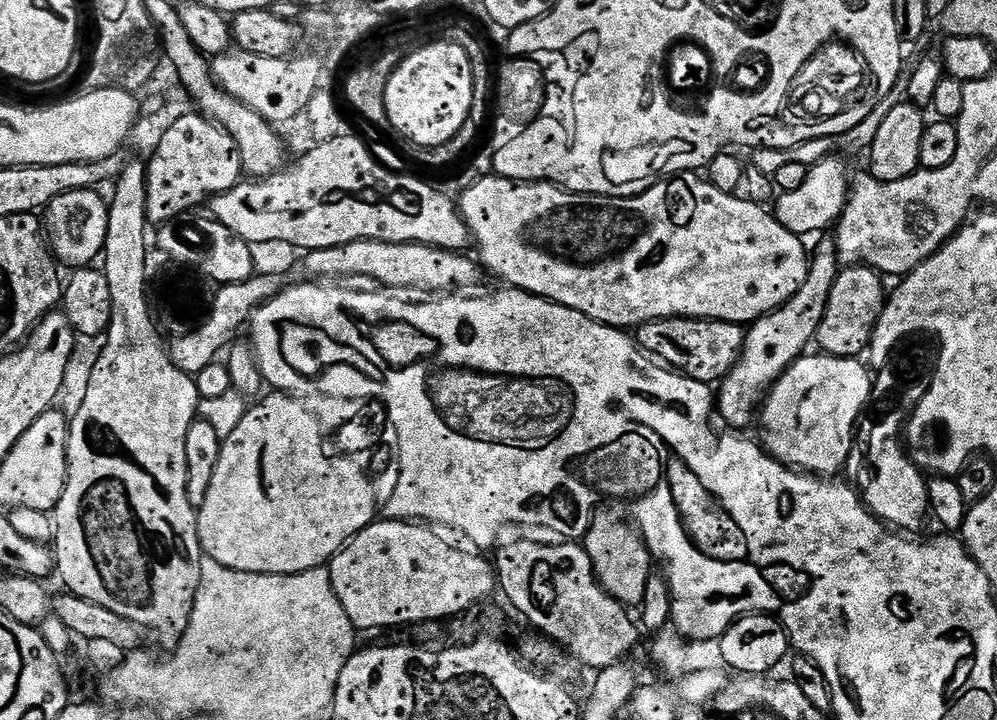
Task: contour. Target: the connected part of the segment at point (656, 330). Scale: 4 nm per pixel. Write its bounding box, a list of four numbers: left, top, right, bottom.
[634,316,745,386]

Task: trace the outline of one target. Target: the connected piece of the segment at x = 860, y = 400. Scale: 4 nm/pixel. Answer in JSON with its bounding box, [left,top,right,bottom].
[758,355,874,478]

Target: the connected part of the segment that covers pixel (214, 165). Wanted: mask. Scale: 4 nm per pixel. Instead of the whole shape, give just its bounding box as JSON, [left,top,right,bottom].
[146,114,244,226]

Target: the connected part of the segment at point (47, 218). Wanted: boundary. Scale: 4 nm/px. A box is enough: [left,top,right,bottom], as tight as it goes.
[42,188,109,269]

